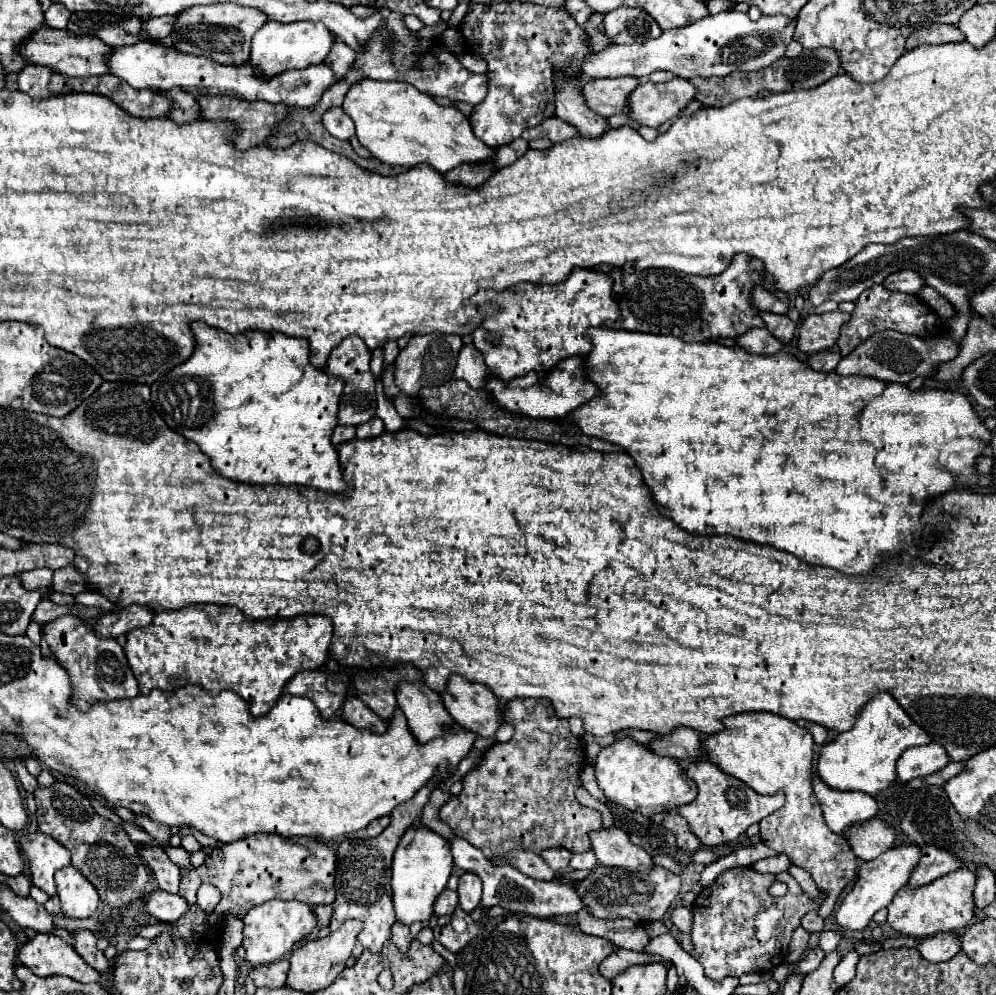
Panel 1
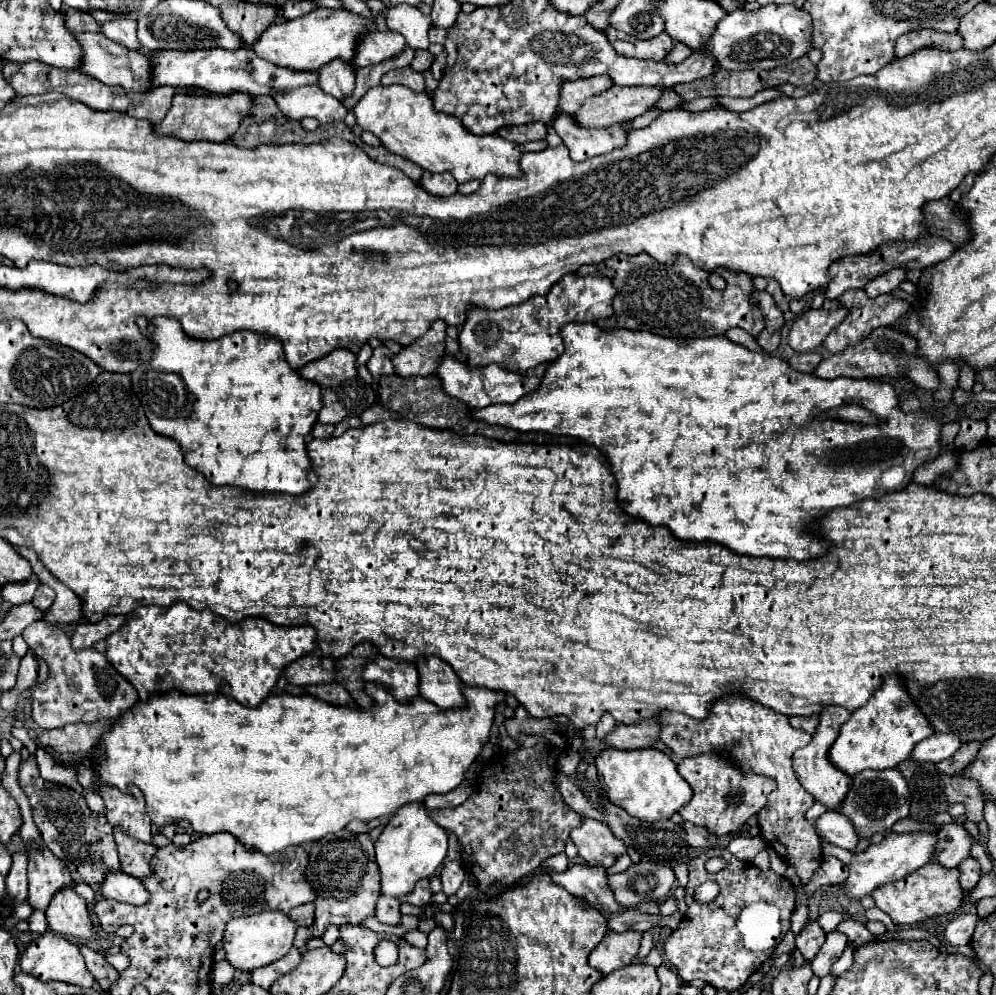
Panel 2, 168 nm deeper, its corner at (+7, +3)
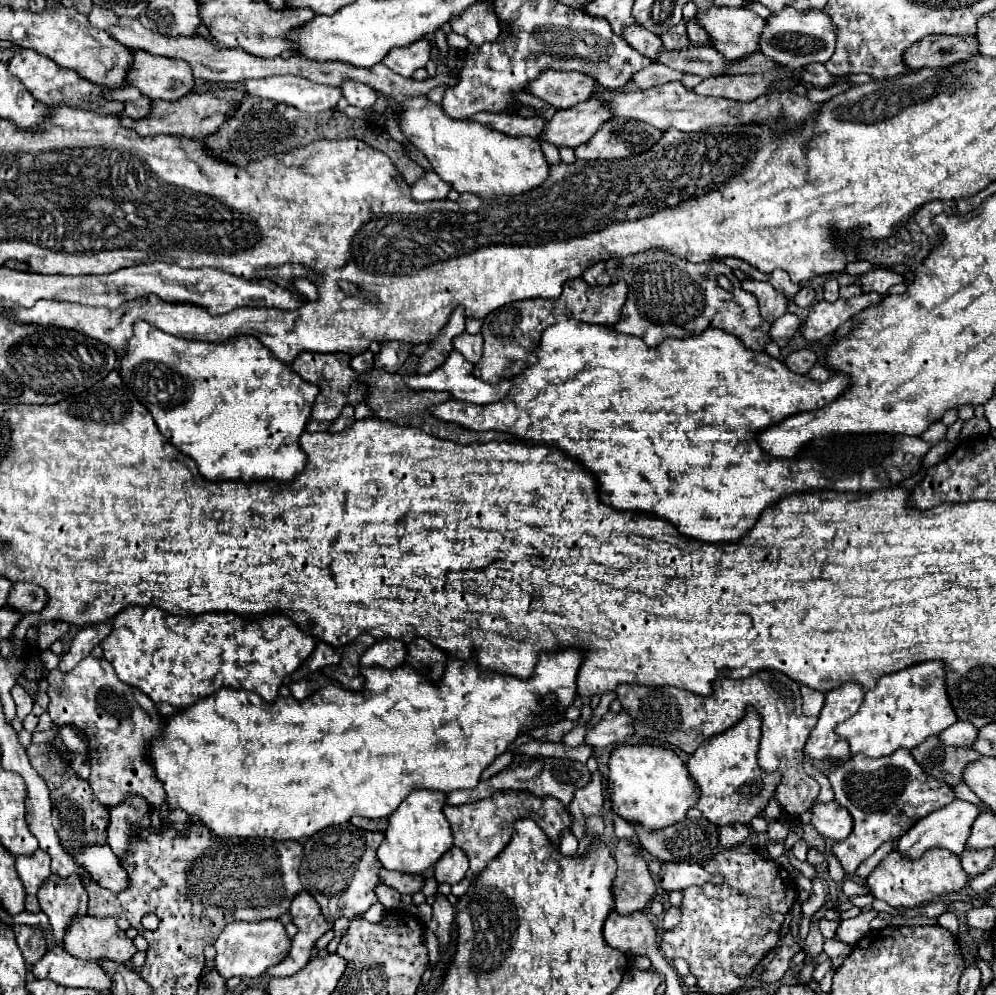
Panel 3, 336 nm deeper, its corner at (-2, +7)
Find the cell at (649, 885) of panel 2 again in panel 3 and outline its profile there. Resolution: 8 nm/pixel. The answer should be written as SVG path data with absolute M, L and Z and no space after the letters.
M663 862L659 872L659 886L665 892L683 890L689 886L701 886L705 882L719 882L721 878L711 876L699 864L685 864L685 862Z

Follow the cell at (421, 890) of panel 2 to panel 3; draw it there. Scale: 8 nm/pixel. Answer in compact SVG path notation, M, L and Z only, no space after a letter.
M381 870L381 878L387 886L397 888L401 894L415 894L423 890L425 876L421 874L401 874L401 872L391 872L391 870Z

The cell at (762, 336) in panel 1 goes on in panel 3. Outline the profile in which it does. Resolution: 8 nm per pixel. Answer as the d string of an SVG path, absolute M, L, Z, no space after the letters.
M785 314L785 316L781 316L773 326L771 326L771 332L769 332L769 336L771 336L771 340L777 344L777 346L787 346L787 342L789 342L789 338L795 334L795 330L799 328L799 318L795 316L795 314Z

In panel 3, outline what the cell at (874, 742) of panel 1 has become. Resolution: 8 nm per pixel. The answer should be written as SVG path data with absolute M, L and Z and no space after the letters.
M937 660L885 674L877 678L877 686L873 690L865 692L865 700L857 714L841 722L835 732L849 742L851 754L881 758L899 748L911 750L917 744L923 744L929 736L937 736L957 722L957 716L953 714L945 694L943 680L945 668Z

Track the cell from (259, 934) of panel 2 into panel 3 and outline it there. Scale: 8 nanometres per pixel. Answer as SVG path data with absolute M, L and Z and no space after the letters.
M261 920L261 922L233 922L225 926L221 936L215 942L217 958L215 968L223 978L257 978L273 964L279 964L291 948L291 938L285 932L285 926L279 920Z

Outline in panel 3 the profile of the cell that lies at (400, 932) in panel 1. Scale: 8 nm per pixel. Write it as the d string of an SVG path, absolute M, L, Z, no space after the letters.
M379 884L379 886L375 888L375 894L377 894L379 902L381 902L387 910L397 908L397 906L399 906L399 902L401 902L401 894L399 894L397 890L393 890L393 888L389 888L389 886L385 886L385 884Z

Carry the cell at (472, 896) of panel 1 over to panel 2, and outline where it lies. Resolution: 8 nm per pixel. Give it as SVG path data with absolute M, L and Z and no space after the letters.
M446 860L446 862L444 862L444 868L442 868L442 872L440 872L442 892L444 892L446 896L452 896L452 894L460 888L464 876L466 876L466 872L464 872L464 868L462 868L460 862Z

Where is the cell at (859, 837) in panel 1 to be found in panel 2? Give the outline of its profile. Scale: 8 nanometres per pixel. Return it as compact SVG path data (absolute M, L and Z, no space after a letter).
M828 810L820 818L816 818L814 828L826 842L846 848L846 850L854 850L860 842L860 838L856 836L856 830L852 828L852 822L846 816L832 812L832 810Z

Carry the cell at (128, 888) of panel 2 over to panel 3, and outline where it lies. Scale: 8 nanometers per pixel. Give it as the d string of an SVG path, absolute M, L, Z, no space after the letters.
M109 844L71 848L71 856L79 866L91 872L91 880L101 888L107 888L111 892L129 888L129 874L125 868L121 868L121 862L117 860Z

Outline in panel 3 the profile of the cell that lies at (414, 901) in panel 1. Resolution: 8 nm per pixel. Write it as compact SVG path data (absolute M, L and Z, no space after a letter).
M411 792L405 802L389 816L385 840L377 850L377 858L387 870L399 870L405 874L421 874L437 864L437 860L453 846L453 832L443 816L445 794L443 792Z

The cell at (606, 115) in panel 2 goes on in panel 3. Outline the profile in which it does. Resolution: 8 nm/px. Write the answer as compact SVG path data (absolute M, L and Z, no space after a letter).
M589 98L573 108L557 110L551 122L547 122L541 140L555 146L579 146L587 142L601 124L613 118L613 110L599 98Z

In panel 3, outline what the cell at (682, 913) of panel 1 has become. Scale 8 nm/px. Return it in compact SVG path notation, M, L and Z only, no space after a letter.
M619 840L615 848L617 876L613 880L615 910L621 916L643 912L655 898L655 882L647 870L641 848L633 840Z

